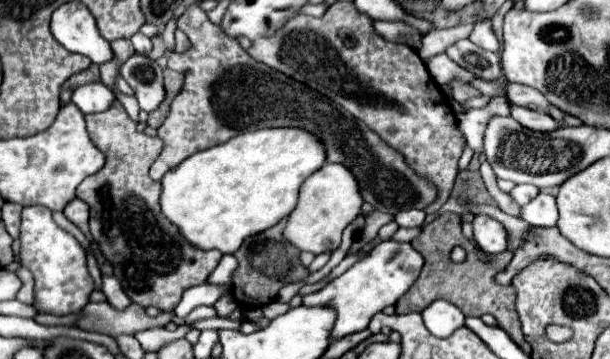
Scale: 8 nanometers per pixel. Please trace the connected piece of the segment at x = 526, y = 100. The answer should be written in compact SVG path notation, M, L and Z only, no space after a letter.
M506 83L506 87L508 87L506 97L510 99L510 103L524 105L524 107L534 103L540 111L544 111L544 113L550 111L550 103L546 101L546 97L542 93L538 93L538 89L528 87L528 85L520 85L520 83Z

